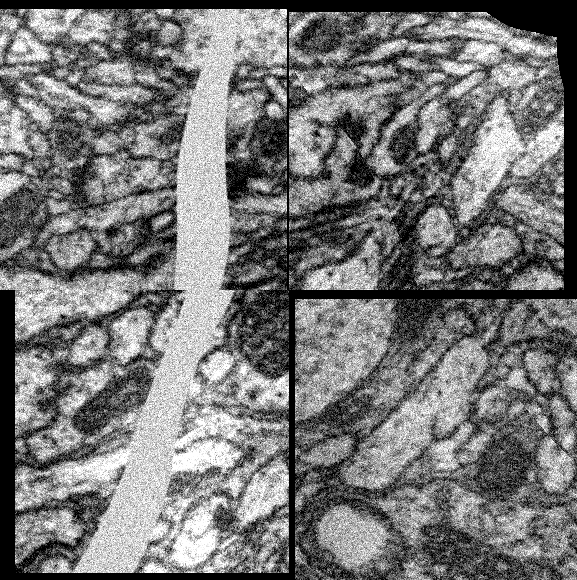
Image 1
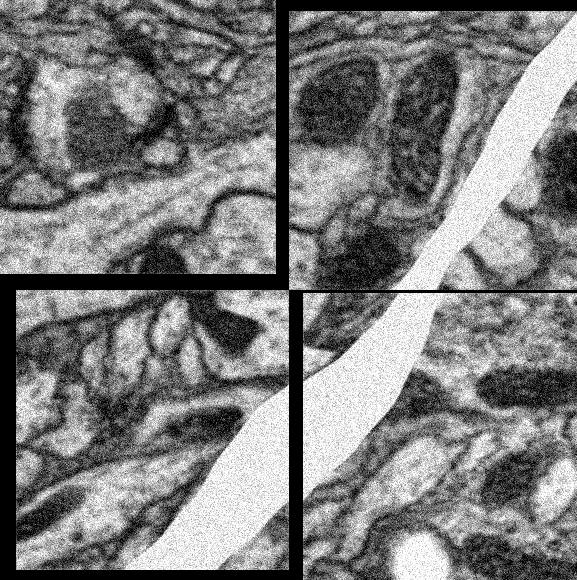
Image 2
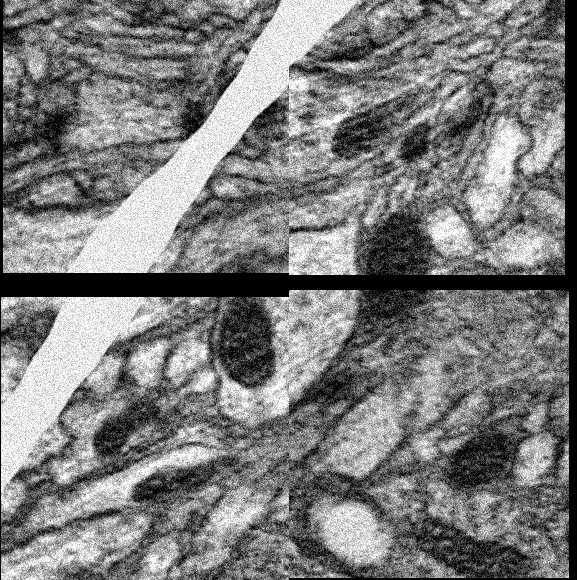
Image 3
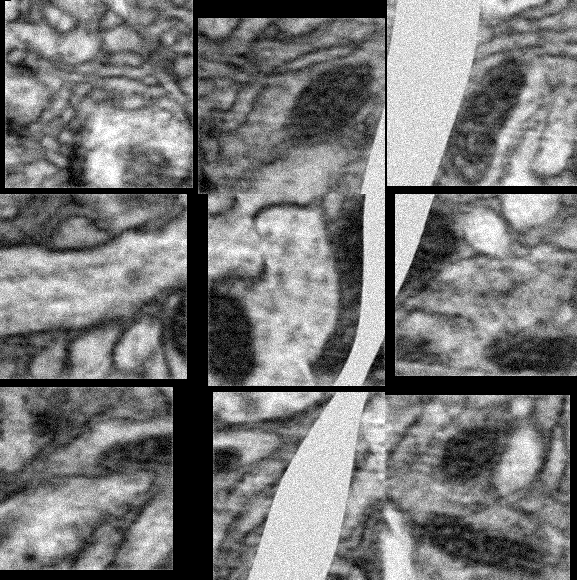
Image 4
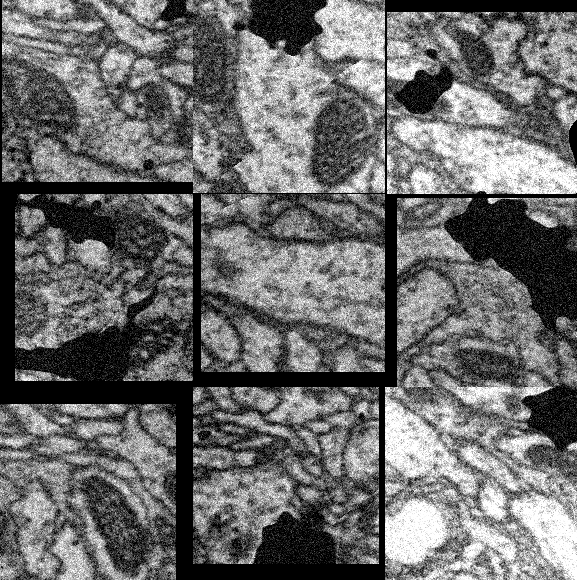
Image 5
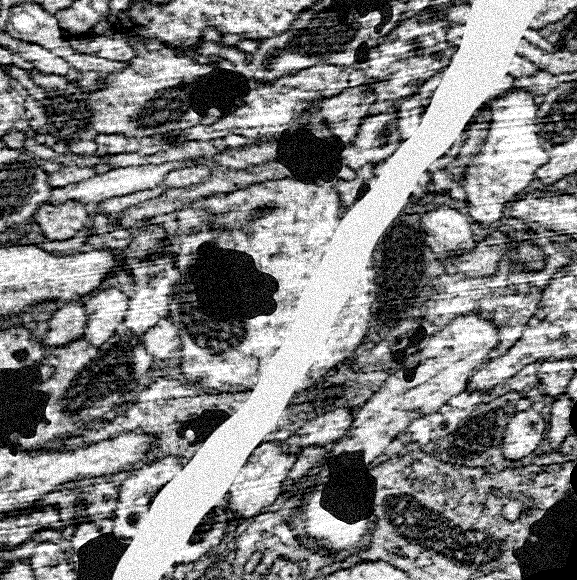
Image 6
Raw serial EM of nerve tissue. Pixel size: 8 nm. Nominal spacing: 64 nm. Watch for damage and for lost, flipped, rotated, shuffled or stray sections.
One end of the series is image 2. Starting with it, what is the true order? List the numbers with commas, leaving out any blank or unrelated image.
2, 4, 5, 3, 1, 6

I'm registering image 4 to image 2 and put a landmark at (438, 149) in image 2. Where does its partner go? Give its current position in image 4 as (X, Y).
(496, 141)

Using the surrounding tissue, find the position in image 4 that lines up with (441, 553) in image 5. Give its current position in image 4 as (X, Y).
(379, 573)

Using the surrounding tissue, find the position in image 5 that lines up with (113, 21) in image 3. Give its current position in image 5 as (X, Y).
(260, 411)

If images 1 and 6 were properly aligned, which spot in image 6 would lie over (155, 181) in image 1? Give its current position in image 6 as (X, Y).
(150, 152)

